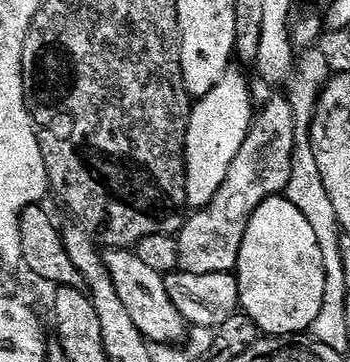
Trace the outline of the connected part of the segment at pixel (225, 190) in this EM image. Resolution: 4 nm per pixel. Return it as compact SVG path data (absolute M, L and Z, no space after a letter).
M285 97L270 99L261 104L260 110L254 116L248 137L244 137L244 145L240 145L240 153L236 153L236 161L232 161L232 169L228 169L228 177L224 177L224 185L212 197L212 201L193 214L183 223L176 238L178 241L178 266L188 273L224 273L233 272L238 265L240 245L244 241L244 233L248 229L248 221L252 213L268 197L281 195L286 190L292 177L292 149L294 148L294 133L299 130L292 117L292 105Z

